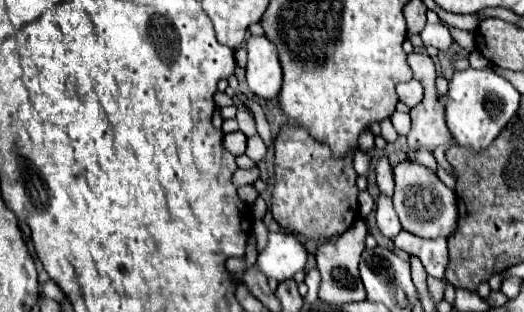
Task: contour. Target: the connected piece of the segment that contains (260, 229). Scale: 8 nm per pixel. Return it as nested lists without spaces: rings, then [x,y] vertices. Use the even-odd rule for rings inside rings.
[[[255,220],[255,224],[253,224],[253,234],[255,234],[255,238],[257,238],[257,254],[259,254],[259,252],[263,252],[263,248],[267,246],[267,234],[269,234],[267,226],[263,224],[263,220]]]

